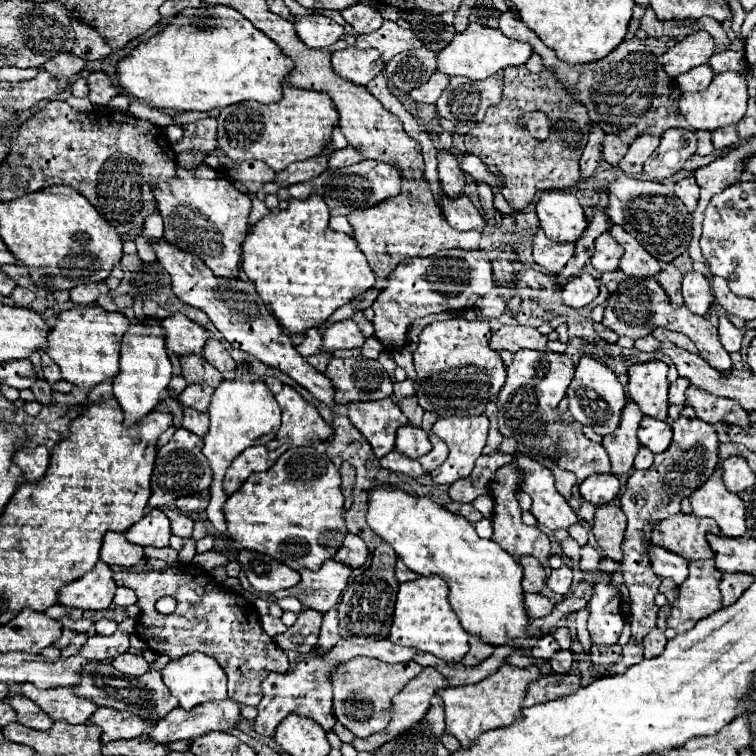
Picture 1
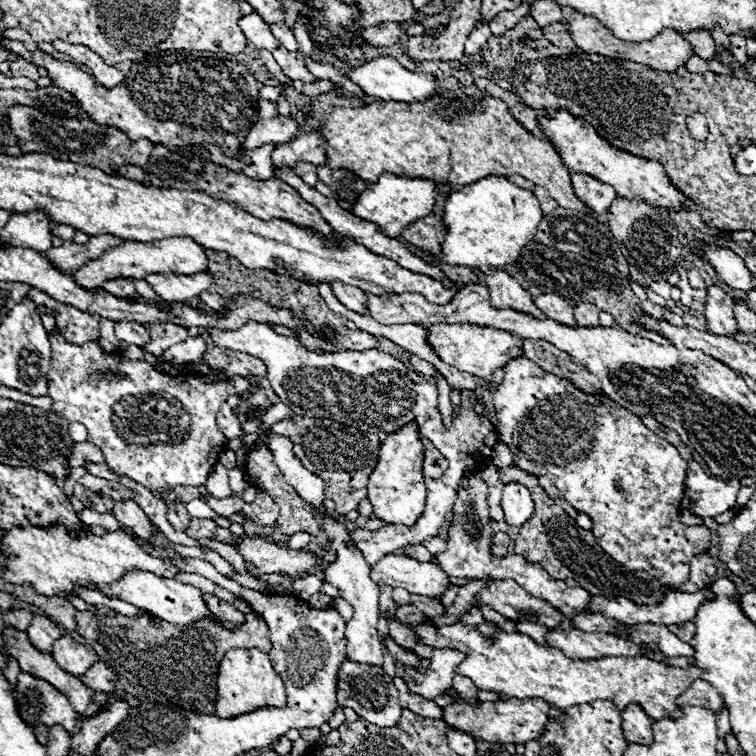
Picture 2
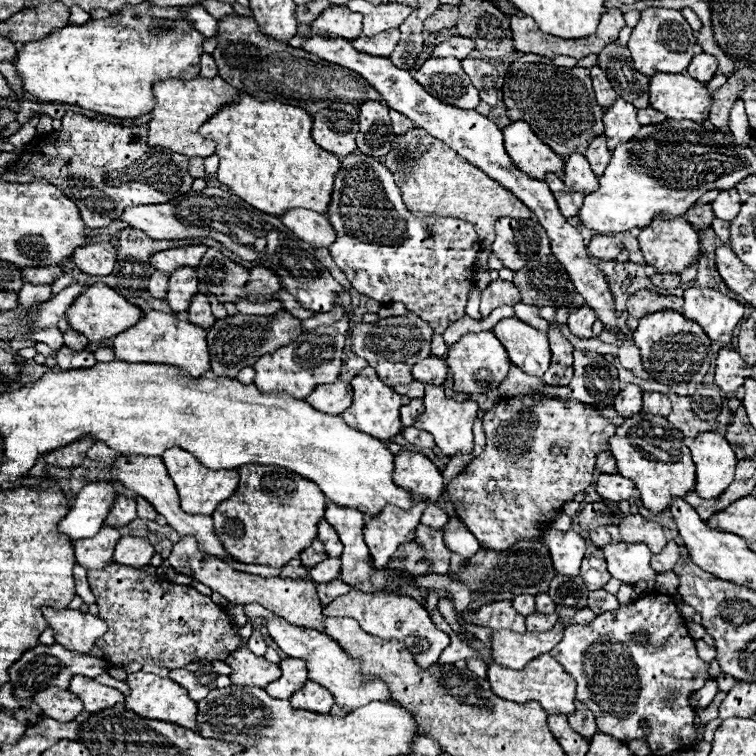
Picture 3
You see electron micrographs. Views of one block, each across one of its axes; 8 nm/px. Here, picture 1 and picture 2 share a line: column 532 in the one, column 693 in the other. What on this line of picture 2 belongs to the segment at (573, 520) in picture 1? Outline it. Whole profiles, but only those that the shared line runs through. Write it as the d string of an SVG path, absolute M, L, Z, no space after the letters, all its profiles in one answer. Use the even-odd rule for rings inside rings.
M696 460L688 462L688 480L686 480L686 496L692 498L692 506L688 508L698 518L716 518L718 514L730 510L736 504L736 494L740 490L740 482L722 482L704 472L704 468Z

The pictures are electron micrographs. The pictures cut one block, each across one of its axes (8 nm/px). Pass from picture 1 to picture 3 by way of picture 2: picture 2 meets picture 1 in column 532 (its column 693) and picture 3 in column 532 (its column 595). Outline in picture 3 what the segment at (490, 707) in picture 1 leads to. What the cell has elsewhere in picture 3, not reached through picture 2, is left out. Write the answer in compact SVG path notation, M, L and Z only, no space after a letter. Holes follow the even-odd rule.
M542 654L534 660L530 660L524 670L510 670L510 668L502 668L500 664L492 662L488 666L486 678L488 678L494 694L504 698L504 700L518 702L518 704L526 704L526 702L536 700L536 702L542 704L542 708L548 714L570 714L576 708L574 706L574 702L576 702L576 682L550 654Z

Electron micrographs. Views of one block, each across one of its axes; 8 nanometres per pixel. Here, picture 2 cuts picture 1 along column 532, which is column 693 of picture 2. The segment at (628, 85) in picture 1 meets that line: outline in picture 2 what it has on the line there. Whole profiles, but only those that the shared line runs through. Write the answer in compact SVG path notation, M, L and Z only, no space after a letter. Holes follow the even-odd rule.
M688 32L688 34L684 34L684 40L692 42L694 54L700 56L702 60L714 60L718 56L716 44L708 32Z

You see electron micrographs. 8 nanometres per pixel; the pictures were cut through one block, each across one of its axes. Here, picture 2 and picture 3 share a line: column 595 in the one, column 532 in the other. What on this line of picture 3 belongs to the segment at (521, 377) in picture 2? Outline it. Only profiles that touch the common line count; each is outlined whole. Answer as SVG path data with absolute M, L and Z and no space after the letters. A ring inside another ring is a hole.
M520 394L514 398L502 398L494 408L484 412L482 420L486 446L480 456L476 456L456 478L448 482L448 496L456 516L470 528L480 546L490 550L508 550L522 538L542 536L540 524L554 522L554 516L560 514L564 502L572 500L576 492L586 490L594 482L596 456L608 450L608 438L614 436L616 428L592 406L586 406L578 400L550 398L544 394ZM552 444L566 446L562 458L552 456ZM492 480L496 482L496 490L492 496L486 496L484 488ZM490 512L496 512L496 518L488 518Z

